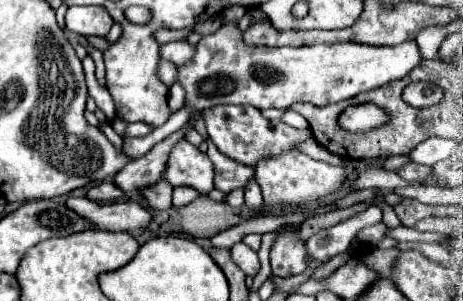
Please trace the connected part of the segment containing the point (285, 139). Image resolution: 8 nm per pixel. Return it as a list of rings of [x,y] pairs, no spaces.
[[[218,105],[202,111],[202,117],[206,121],[208,137],[220,149],[220,153],[244,165],[256,165],[268,155],[280,155],[296,149],[300,141],[308,141],[308,137],[312,137],[310,129],[294,129],[280,119],[266,119],[262,117],[260,109],[252,105]]]

